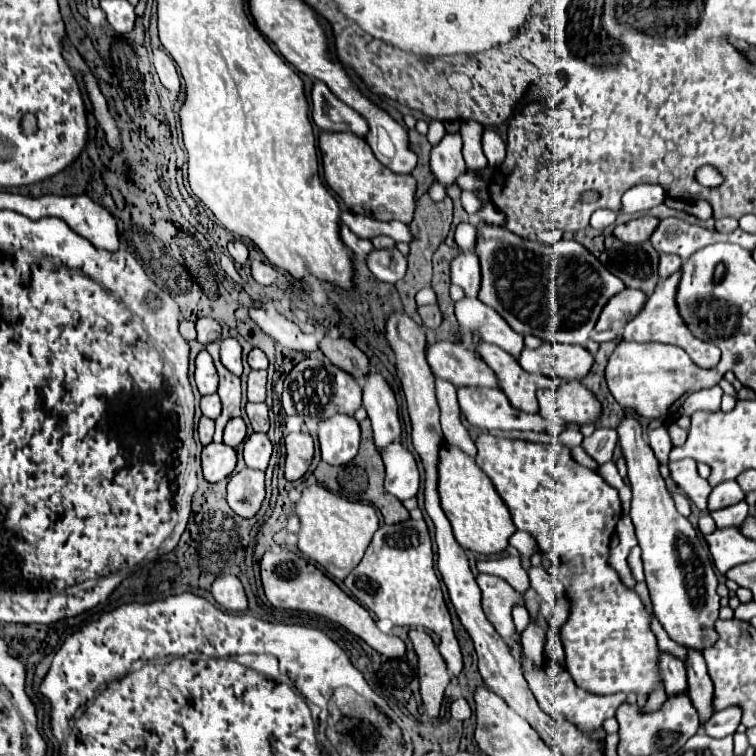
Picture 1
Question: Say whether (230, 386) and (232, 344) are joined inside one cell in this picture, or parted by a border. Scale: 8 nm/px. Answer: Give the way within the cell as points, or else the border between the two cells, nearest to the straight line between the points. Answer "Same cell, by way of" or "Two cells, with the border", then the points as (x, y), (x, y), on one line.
Two cells, with the border (219, 342), (219, 354), (222, 365), (224, 365), (224, 367), (228, 369), (230, 373), (233, 373), (234, 375), (237, 375), (240, 378)

